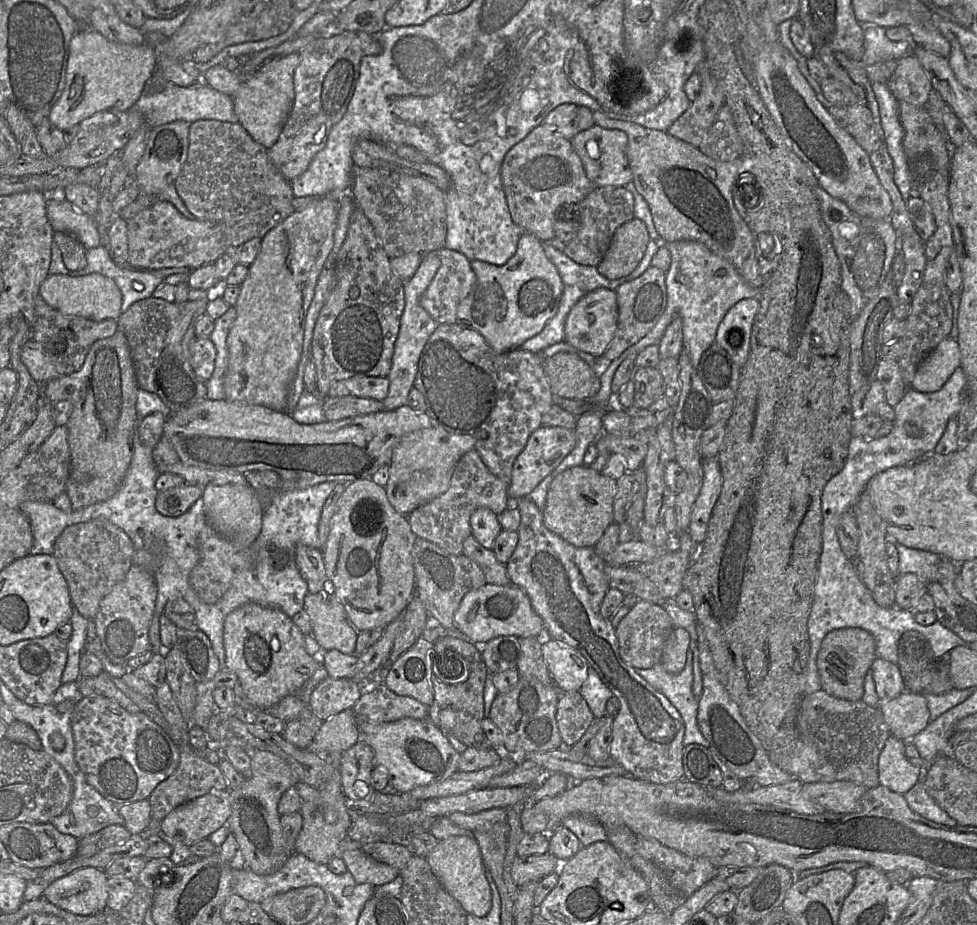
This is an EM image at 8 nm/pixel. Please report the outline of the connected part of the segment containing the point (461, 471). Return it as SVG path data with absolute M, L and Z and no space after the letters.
M474 448L459 459L448 490L417 507L408 515L408 520L417 537L435 543L450 554L460 555L465 539L472 535L470 518L476 509L488 508L499 516L511 506L508 484L490 472Z

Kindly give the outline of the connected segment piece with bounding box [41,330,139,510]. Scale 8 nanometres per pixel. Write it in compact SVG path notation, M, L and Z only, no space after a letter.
M116 330L116 332L111 337L97 340L90 347L84 362L78 371L68 375L58 376L52 380L47 381L42 385L43 386L41 386L41 393L46 401L51 402L53 404L56 404L63 400L70 402L71 412L66 427L68 430L67 441L69 445L71 467L72 469L77 469L78 471L81 472L88 472L91 475L90 480L84 482L77 482L70 480L68 478L66 482L65 492L67 493L71 501L72 510L82 509L92 504L108 500L118 491L130 467L131 460L133 457L132 450L134 450L133 438L134 438L134 432L136 431L136 419L137 419L136 399L137 399L137 392L139 390L139 387L135 376L135 370L133 367L129 346L125 336L123 335L123 333Z

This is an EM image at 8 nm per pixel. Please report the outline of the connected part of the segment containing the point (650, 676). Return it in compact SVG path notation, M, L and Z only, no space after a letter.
M688 649L685 666L683 670L677 675L669 674L660 663L656 664L655 666L649 669L635 669L635 670L653 688L661 692L681 715L685 726L683 738L684 746L687 746L689 744L699 744L709 748L709 742L705 739L705 737L701 733L697 723L698 698L696 698L692 692L693 660L694 660L694 651L691 653Z

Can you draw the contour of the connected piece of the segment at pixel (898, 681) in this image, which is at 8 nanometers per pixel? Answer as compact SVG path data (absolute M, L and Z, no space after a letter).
M877 657L870 668L880 701L888 701L905 692L905 685L898 666Z

